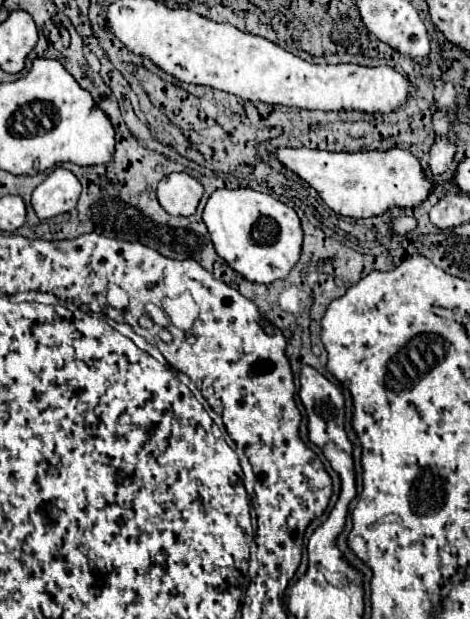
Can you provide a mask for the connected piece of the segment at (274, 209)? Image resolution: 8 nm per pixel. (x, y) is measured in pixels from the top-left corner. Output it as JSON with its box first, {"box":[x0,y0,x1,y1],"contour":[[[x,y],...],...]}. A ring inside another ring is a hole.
{"box":[203,189,303,285],"contour":[[[253,189],[215,191],[207,199],[207,205],[203,209],[203,223],[207,225],[207,231],[211,235],[211,241],[213,241],[217,255],[247,281],[271,285],[277,279],[285,279],[289,275],[289,271],[293,269],[293,265],[299,261],[301,243],[303,243],[303,231],[301,231],[299,217],[291,207],[283,205],[281,201],[273,199],[267,193],[259,193]]]}

